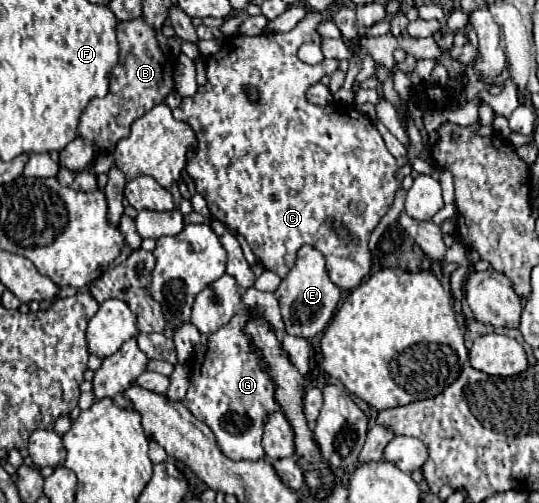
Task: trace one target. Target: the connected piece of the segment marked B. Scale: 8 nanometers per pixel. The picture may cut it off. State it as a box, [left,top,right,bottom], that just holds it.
[77,17,175,151]

